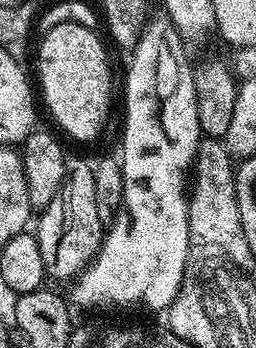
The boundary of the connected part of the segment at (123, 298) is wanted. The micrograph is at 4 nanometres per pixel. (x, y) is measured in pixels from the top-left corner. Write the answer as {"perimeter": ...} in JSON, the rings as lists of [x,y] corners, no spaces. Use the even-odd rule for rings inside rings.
{"perimeter":[[[166,16],[161,18],[151,17],[142,27],[142,34],[138,37],[138,43],[129,51],[130,63],[126,66],[126,115],[122,118],[122,175],[124,176],[124,192],[122,193],[121,209],[126,210],[126,235],[121,238],[118,234],[107,233],[102,240],[102,247],[98,254],[90,262],[89,266],[73,279],[68,298],[75,307],[83,306],[86,310],[102,310],[105,306],[147,306],[150,310],[165,311],[174,302],[178,289],[184,276],[184,268],[188,260],[188,248],[190,247],[190,203],[188,201],[188,175],[191,173],[194,160],[198,156],[198,143],[204,135],[200,128],[198,109],[196,108],[196,88],[194,87],[194,72],[191,59],[186,59],[186,50],[182,47],[184,38],[178,33],[176,27]]]}

